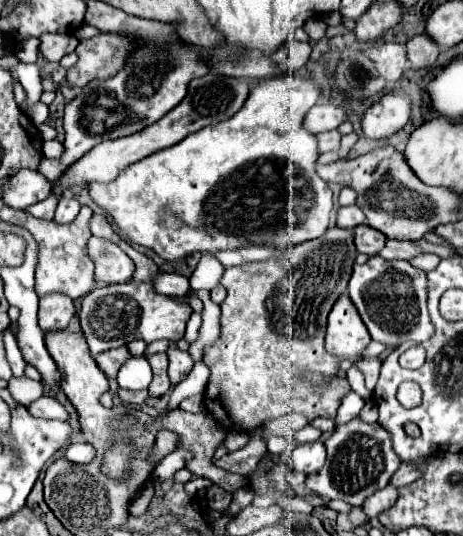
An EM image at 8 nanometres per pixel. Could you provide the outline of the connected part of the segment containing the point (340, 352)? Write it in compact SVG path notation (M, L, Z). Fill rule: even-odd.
M341 295L329 313L325 349L335 357L355 357L369 341L369 331L361 323L349 295Z

